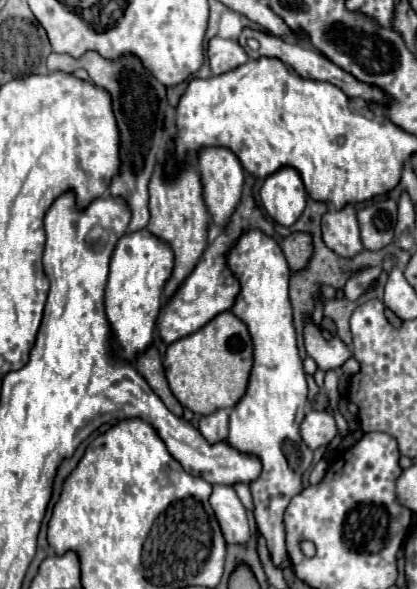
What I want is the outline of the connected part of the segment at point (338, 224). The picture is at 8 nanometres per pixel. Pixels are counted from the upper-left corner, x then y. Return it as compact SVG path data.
M349 203L343 209L329 209L323 215L321 231L323 243L339 257L353 257L363 247L359 237L355 203Z

